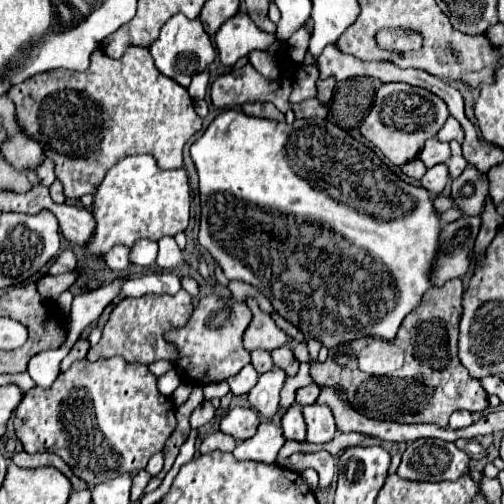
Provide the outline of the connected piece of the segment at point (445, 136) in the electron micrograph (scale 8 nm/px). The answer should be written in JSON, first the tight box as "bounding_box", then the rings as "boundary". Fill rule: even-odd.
{"bounding_box":[436,117,464,143],"boundary":[[[448,117],[446,125],[440,129],[440,133],[436,137],[438,137],[438,141],[446,141],[446,143],[450,143],[450,141],[462,143],[464,141],[464,131],[454,117]]]}

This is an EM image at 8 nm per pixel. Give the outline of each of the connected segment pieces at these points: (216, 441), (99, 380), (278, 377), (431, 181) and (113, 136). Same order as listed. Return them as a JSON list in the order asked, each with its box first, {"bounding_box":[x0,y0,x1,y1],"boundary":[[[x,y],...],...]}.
[{"bounding_box":[200,433,236,453],"boundary":[[[212,433],[212,435],[208,435],[204,441],[202,441],[202,445],[200,445],[200,453],[210,453],[210,451],[216,451],[216,449],[220,449],[220,451],[232,451],[236,447],[236,441],[234,441],[234,437],[230,437],[230,435],[224,435],[224,433]]]},{"bounding_box":[14,357,174,485],"boundary":[[[122,357],[98,359],[94,363],[90,363],[88,359],[74,361],[74,365],[70,365],[68,371],[58,375],[50,389],[30,389],[14,411],[14,431],[24,451],[56,453],[64,459],[72,473],[88,485],[98,485],[102,481],[118,477],[120,473],[134,475],[142,471],[148,459],[164,447],[174,427],[174,403],[170,397],[158,393],[156,375],[152,375],[146,365],[126,363]]]},{"bounding_box":[248,367,286,419],"boundary":[[[274,367],[274,369],[270,369],[270,373],[262,373],[256,387],[248,393],[250,405],[256,407],[260,415],[270,419],[278,411],[280,389],[282,389],[284,379],[286,379],[286,373],[282,373],[282,369],[278,369],[278,367]]]},{"bounding_box":[422,163,450,195],"boundary":[[[440,163],[440,165],[434,165],[432,169],[426,171],[426,175],[422,177],[422,187],[428,189],[430,193],[434,193],[434,195],[440,195],[446,189],[448,179],[450,179],[448,169],[446,169],[444,163]]]},{"bounding_box":[8,47,202,199],"boundary":[[[130,47],[120,59],[110,59],[102,51],[94,51],[88,71],[74,73],[54,69],[36,75],[34,81],[14,85],[8,91],[8,97],[16,105],[16,115],[24,131],[32,135],[44,147],[46,157],[56,163],[56,177],[64,185],[64,195],[68,199],[96,193],[106,171],[128,155],[148,153],[158,161],[160,169],[180,169],[186,141],[202,129],[202,119],[196,115],[188,91],[158,71],[144,47]]]}]

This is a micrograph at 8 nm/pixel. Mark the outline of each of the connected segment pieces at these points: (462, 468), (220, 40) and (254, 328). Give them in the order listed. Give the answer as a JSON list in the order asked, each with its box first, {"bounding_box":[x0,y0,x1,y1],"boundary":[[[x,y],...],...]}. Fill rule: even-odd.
[{"bounding_box":[398,439,470,481],"boundary":[[[416,439],[408,443],[398,475],[414,481],[452,481],[468,471],[470,457],[454,443]]]},{"bounding_box":[214,13,276,67],"boundary":[[[238,13],[236,17],[228,19],[214,35],[218,59],[226,67],[232,67],[240,57],[256,49],[268,51],[268,47],[274,41],[276,41],[276,35],[258,29],[248,13]]]},{"bounding_box":[244,297,290,351],"boundary":[[[248,297],[246,305],[252,311],[252,321],[250,321],[248,329],[244,331],[244,347],[248,351],[254,351],[254,349],[272,351],[272,349],[278,349],[290,341],[290,337],[282,329],[278,329],[274,319],[268,313],[260,311],[254,297]]]}]

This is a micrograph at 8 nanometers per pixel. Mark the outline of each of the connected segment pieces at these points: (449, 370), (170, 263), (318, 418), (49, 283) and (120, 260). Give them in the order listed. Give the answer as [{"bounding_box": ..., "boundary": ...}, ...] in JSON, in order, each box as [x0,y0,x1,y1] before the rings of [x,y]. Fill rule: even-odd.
[{"bounding_box":[290,279,488,427],"boundary":[[[450,279],[442,287],[432,287],[422,297],[422,305],[412,309],[410,315],[404,317],[394,343],[400,347],[410,347],[406,353],[412,353],[404,359],[404,365],[388,377],[372,377],[358,369],[356,351],[350,343],[338,345],[338,349],[330,349],[328,359],[324,363],[312,361],[308,355],[306,342],[290,341],[294,355],[298,361],[310,365],[312,381],[320,387],[334,387],[342,391],[350,405],[370,417],[380,421],[398,421],[398,423],[436,423],[440,427],[448,427],[448,417],[452,411],[484,411],[488,407],[488,393],[480,387],[478,379],[472,379],[466,369],[460,365],[456,355],[458,343],[458,321],[462,313],[462,281]],[[438,373],[438,379],[428,375]],[[378,405],[414,405],[414,407],[378,407]]]},{"bounding_box":[156,237,184,269],"boundary":[[[162,237],[158,239],[158,257],[156,263],[164,269],[174,269],[176,265],[184,263],[182,249],[176,245],[174,237]]]},{"bounding_box":[302,405,336,443],"boundary":[[[306,405],[302,407],[304,419],[306,419],[306,441],[308,443],[328,443],[334,439],[336,433],[336,423],[334,415],[328,409],[328,405]]]},{"bounding_box":[38,271,78,301],"boundary":[[[72,271],[72,273],[66,273],[66,275],[46,275],[38,281],[38,293],[44,297],[44,299],[50,299],[50,301],[56,301],[60,297],[60,293],[64,293],[76,279],[78,279],[78,271]]]},{"bounding_box":[102,245,130,271],"boundary":[[[118,245],[118,247],[110,249],[110,253],[106,253],[106,257],[102,257],[102,259],[112,271],[122,271],[130,265],[128,263],[128,251],[130,249],[126,249],[126,245]]]}]

